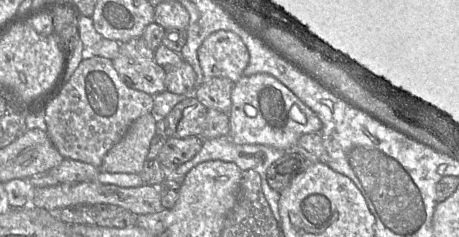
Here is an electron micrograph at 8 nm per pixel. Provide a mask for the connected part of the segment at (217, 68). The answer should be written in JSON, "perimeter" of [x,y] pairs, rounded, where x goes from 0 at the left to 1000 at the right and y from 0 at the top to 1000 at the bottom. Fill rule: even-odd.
{"perimeter":[[[495,127],[458,143],[431,207],[444,333],[495,329],[514,350],[542,262],[542,219],[525,160]]]}

